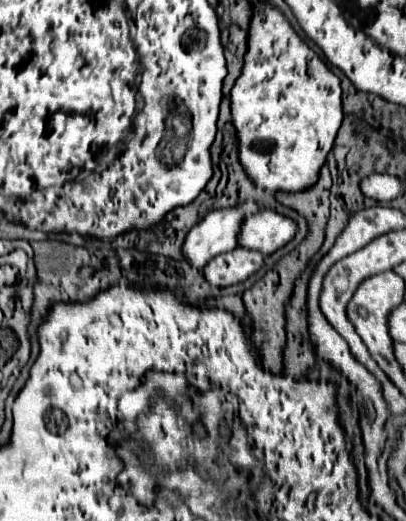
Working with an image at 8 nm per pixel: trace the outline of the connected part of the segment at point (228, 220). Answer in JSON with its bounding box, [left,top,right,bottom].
[181,201,259,269]

